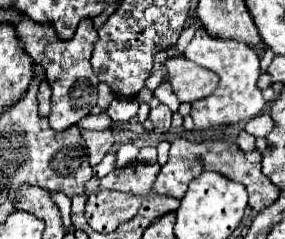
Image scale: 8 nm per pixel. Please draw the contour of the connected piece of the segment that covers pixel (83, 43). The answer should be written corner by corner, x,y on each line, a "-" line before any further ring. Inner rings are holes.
27,16
17,24
17,36
21,36
25,52
33,58
35,64
41,64
47,74
47,82
53,90
51,96
51,114
49,124
53,130
67,130
71,124
77,124
81,118
89,114
89,110
97,104
97,76
91,68
91,54
95,42
99,40
97,30
89,18
81,20
71,40
61,40
53,28
53,24
37,24

